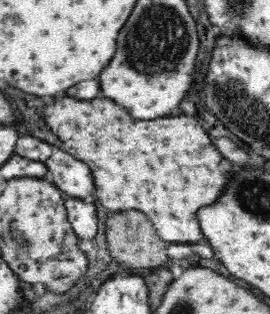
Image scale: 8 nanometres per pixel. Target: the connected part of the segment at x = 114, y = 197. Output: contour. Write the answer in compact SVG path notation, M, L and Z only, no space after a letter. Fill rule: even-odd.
M61 98L57 104L47 106L47 125L63 142L63 151L77 160L87 163L95 177L96 195L111 214L123 211L145 213L156 228L158 235L170 244L179 243L189 246L208 244L208 238L200 225L202 208L210 207L223 198L227 188L237 180L237 167L225 158L207 130L199 126L189 116L171 116L159 120L135 120L113 100L73 100Z

